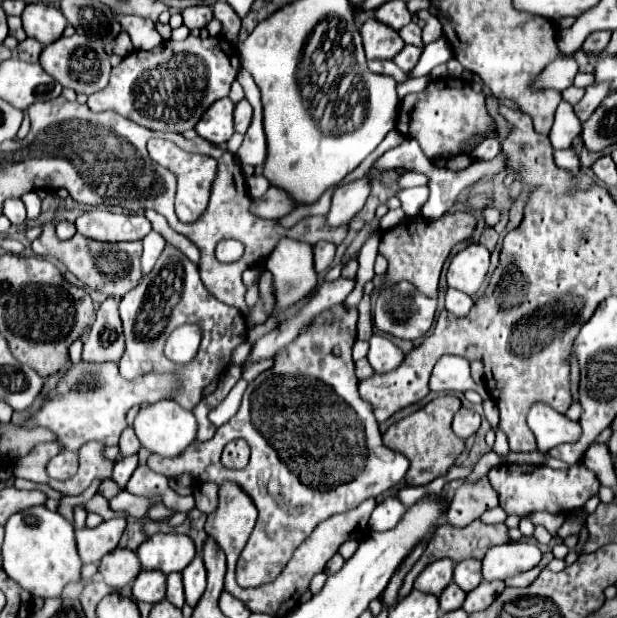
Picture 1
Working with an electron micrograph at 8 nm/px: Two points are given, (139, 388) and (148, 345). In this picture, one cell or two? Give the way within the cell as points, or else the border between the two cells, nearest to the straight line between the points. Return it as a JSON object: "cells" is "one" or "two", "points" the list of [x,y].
{"cells":"two","points":[[118,364],[120,376],[127,381],[138,379],[152,372],[154,374],[177,374],[178,378],[181,378],[182,387],[170,398]]}

